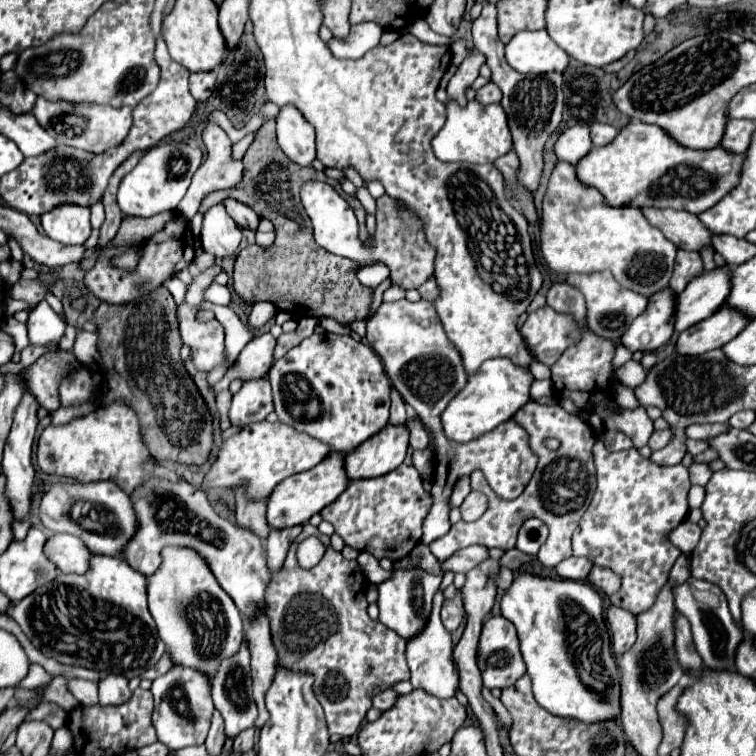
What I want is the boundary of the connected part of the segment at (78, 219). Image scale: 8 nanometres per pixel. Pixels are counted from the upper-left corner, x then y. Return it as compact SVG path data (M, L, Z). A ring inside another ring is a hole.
M64 203L40 217L44 233L64 245L82 245L90 237L90 207Z

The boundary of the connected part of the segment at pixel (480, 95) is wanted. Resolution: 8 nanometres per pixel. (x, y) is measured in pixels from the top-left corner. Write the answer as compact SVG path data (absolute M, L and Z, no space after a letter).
M492 81L476 91L476 101L484 103L484 105L488 105L488 103L500 103L500 99L502 99L502 91Z

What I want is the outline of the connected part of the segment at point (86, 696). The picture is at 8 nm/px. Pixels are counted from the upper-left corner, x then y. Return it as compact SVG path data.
M64 677L68 683L68 691L80 701L80 705L96 705L98 703L98 685L94 681Z

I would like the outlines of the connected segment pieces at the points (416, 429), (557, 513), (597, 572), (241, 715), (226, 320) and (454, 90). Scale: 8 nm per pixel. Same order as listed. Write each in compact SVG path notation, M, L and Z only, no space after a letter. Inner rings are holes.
M410 419L410 421L408 421L408 427L410 427L410 447L412 447L412 449L426 449L426 447L428 447L428 435L426 435L426 431L422 429L420 421Z
M526 403L524 407L520 407L516 411L516 415L512 419L528 433L530 449L538 457L538 465L536 465L536 471L534 471L530 483L526 485L526 489L522 491L520 497L516 497L514 501L506 501L506 499L500 499L490 489L482 471L472 471L472 475L470 475L472 491L480 491L488 497L488 509L478 521L474 521L474 523L458 521L456 525L452 525L452 529L444 537L430 543L430 551L434 553L434 557L438 561L448 559L454 551L468 547L468 545L498 547L502 551L512 549L516 545L516 531L520 529L522 521L528 517L536 517L536 519L544 521L550 529L546 543L538 551L538 559L542 565L556 567L560 561L572 557L572 545L570 545L572 533L576 531L578 521L584 515L584 511L588 509L588 505L594 497L594 491L596 491L596 469L594 469L594 461L592 461L592 445L596 441L596 435L590 425L584 425L584 421L580 421L576 415L566 413L558 403L554 403L554 405ZM546 437L558 439L560 447L556 451L548 451L542 445L542 441Z
M592 567L588 581L604 595L614 595L620 589L620 575L616 575L612 569L606 567Z
M246 643L242 645L242 649L234 657L224 659L224 665L220 665L220 669L216 671L216 677L212 681L212 701L214 701L214 707L224 717L224 723L226 723L226 729L224 729L226 731L226 739L234 739L244 729L254 727L254 721L258 717L258 711L256 711L254 697L252 697L250 653L248 653Z
M204 302L202 309L212 310L216 319L222 321L222 325L226 329L226 353L228 353L228 359L234 361L238 357L238 353L242 351L242 347L256 337L256 331L242 323L238 315L232 311L232 307L220 307L220 305Z
M472 47L466 55L466 59L458 65L456 73L452 75L450 83L448 83L448 97L460 101L460 105L464 105L464 89L472 85L472 81L478 77L480 73L480 67L486 63L486 57L484 53L480 53L476 47Z

